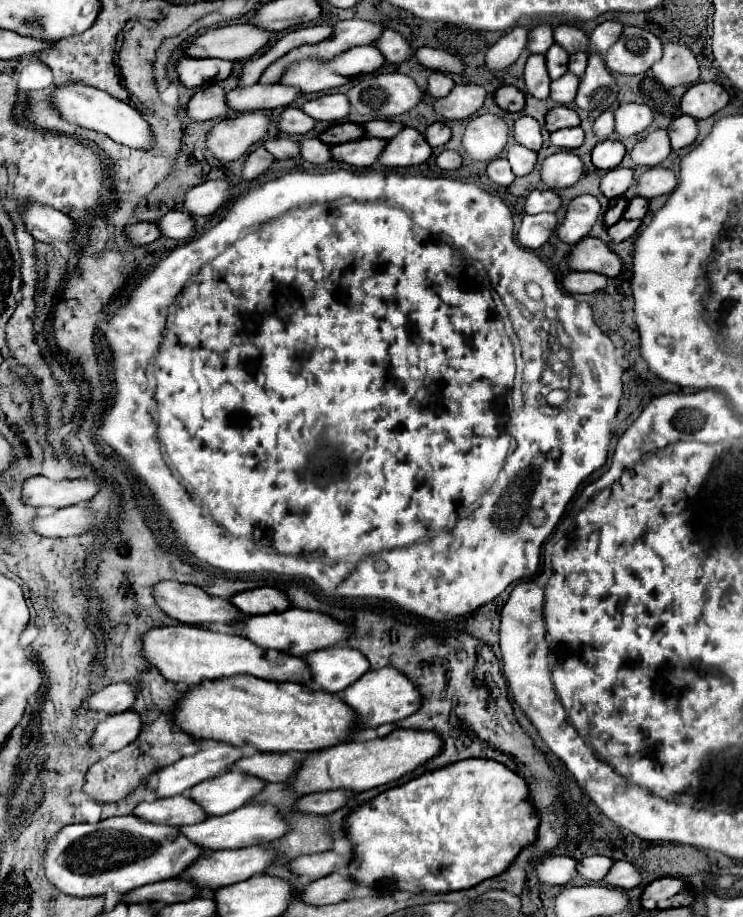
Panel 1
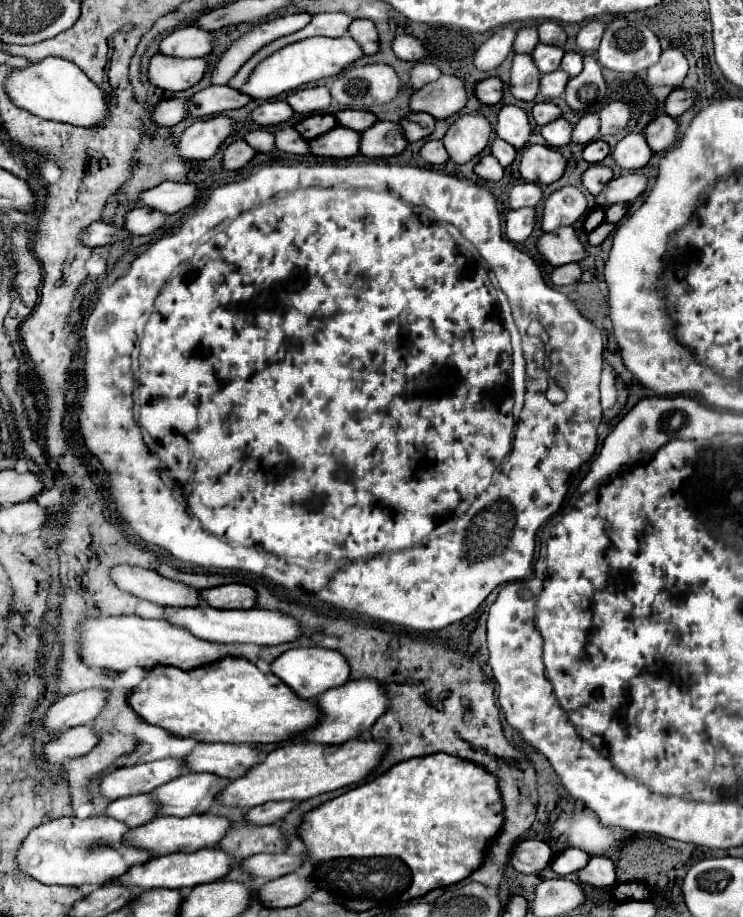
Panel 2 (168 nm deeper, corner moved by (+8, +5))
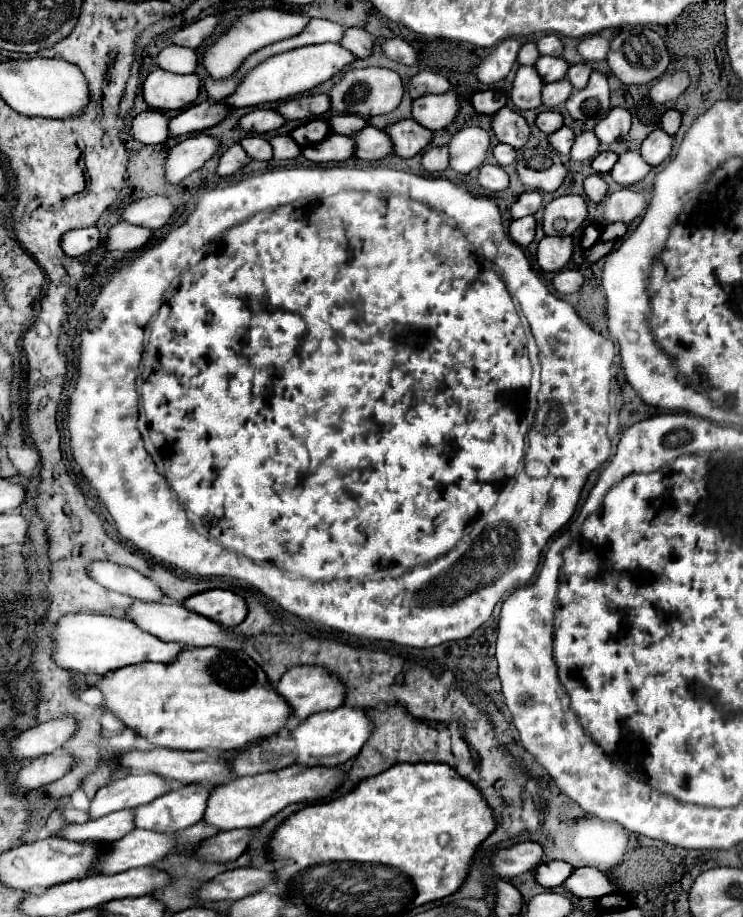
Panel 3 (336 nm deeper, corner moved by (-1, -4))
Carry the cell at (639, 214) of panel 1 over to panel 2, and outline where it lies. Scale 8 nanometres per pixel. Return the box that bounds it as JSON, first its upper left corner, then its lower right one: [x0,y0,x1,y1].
[605,202,627,224]

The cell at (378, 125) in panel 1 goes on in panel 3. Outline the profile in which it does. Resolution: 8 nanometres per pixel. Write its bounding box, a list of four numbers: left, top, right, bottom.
[328,115,366,137]

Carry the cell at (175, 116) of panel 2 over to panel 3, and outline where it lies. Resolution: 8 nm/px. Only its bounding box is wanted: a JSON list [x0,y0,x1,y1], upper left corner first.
[130,111,168,145]

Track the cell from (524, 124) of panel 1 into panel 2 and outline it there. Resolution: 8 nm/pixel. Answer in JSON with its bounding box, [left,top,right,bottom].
[497,106,531,148]

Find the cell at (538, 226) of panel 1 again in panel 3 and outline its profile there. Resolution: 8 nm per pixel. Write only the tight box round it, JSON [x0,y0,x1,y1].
[508,215,536,247]

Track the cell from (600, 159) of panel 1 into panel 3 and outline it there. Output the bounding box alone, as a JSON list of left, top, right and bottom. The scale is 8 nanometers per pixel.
[592,151,618,173]

